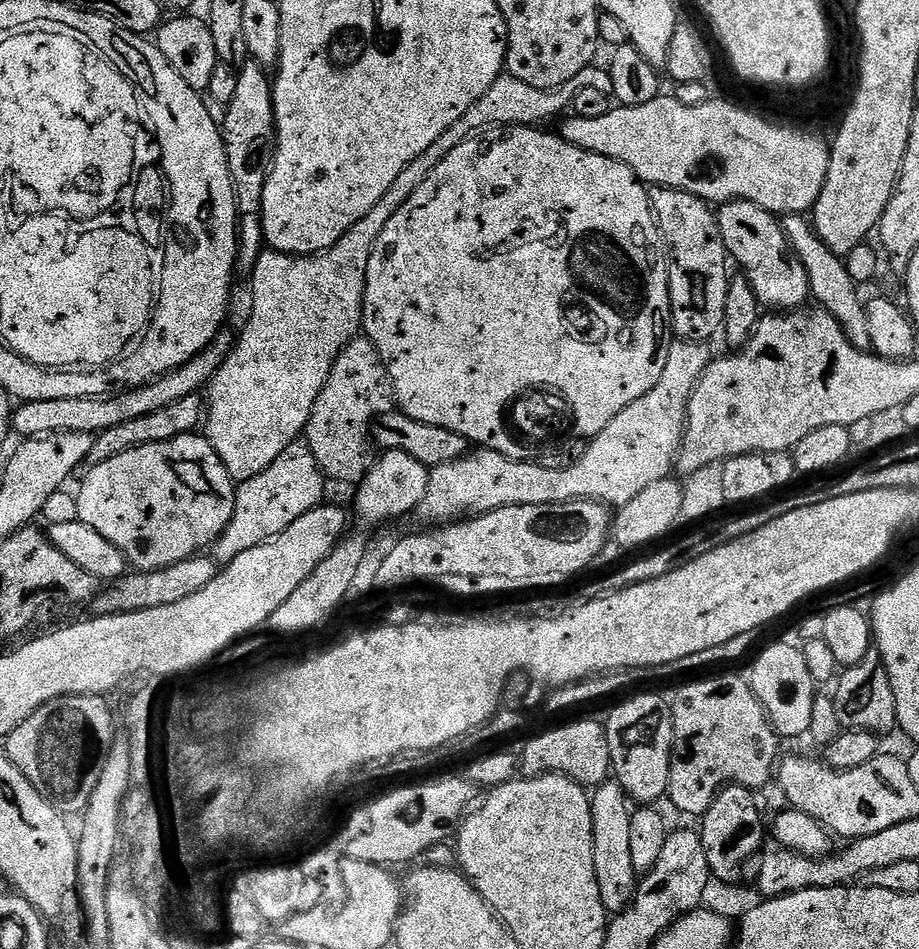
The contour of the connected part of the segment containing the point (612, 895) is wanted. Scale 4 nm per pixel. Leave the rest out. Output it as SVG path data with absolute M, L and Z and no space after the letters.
M605 782L590 796L592 802L592 845L594 846L594 874L602 906L610 914L619 914L633 903L638 883L634 862L630 862L630 801L615 782Z

